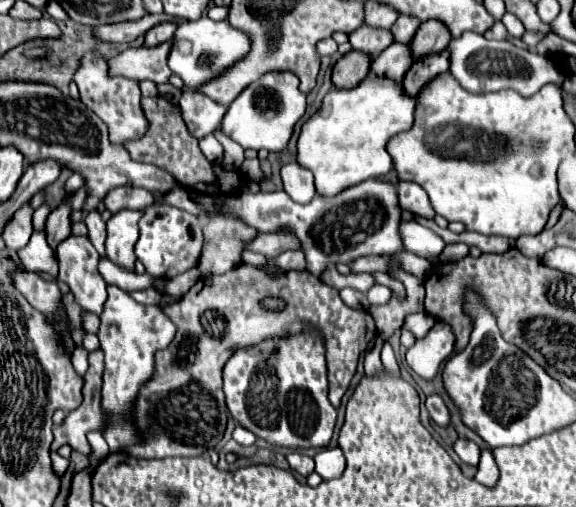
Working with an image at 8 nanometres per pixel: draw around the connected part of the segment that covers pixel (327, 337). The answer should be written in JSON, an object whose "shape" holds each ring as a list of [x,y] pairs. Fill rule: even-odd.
{"shape":[[[240,264],[232,268],[230,272],[222,276],[212,276],[206,280],[198,280],[184,298],[164,310],[170,320],[178,326],[178,334],[172,340],[172,344],[166,350],[156,352],[156,376],[152,382],[148,382],[142,392],[140,400],[136,402],[136,422],[140,428],[144,428],[144,436],[148,436],[148,444],[144,448],[132,448],[132,456],[136,458],[168,458],[168,456],[200,456],[222,440],[226,422],[228,422],[228,412],[226,412],[226,402],[224,402],[224,392],[222,392],[222,368],[226,360],[238,350],[238,348],[248,348],[256,346],[264,340],[274,338],[286,338],[294,336],[296,332],[304,332],[308,328],[316,328],[322,332],[324,348],[326,348],[326,364],[328,364],[328,400],[334,408],[340,406],[340,400],[344,392],[348,390],[352,376],[356,372],[356,364],[360,354],[368,348],[372,338],[376,336],[376,326],[368,310],[356,310],[348,308],[340,292],[328,284],[324,284],[320,278],[312,276],[308,270],[304,272],[282,272],[280,276],[268,276],[262,270]],[[264,296],[280,296],[286,300],[286,310],[284,312],[264,312],[260,308],[260,300]]]}

